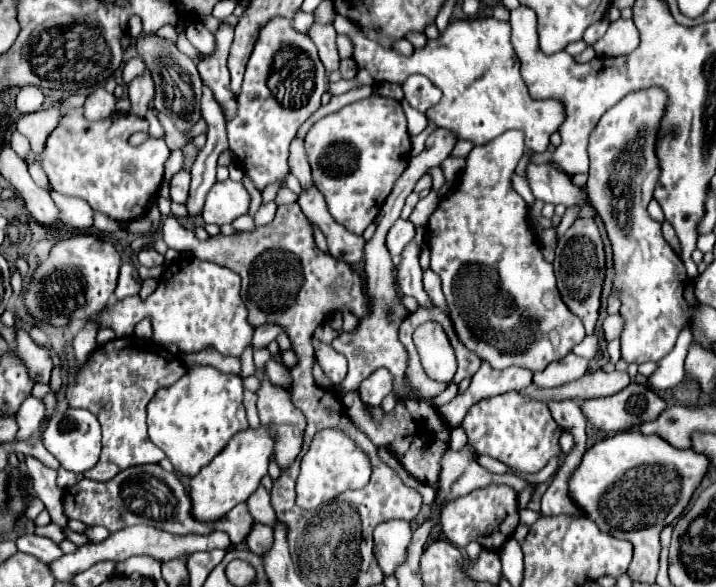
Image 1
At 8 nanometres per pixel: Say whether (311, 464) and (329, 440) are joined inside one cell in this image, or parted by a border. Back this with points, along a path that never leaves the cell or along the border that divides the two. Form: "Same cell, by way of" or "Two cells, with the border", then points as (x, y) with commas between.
Same cell, by way of (311, 463)

